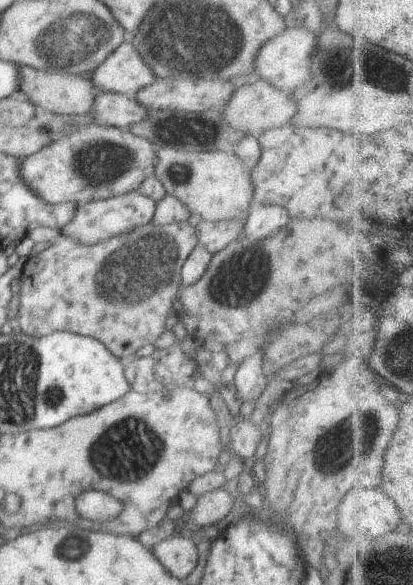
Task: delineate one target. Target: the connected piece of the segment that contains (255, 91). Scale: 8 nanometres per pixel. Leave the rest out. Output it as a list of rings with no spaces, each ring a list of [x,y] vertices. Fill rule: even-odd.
[[[253,82],[253,84],[237,88],[223,107],[225,112],[222,116],[227,120],[227,122],[223,122],[224,124],[231,124],[233,128],[241,128],[255,136],[259,136],[261,132],[265,132],[269,128],[283,126],[285,122],[291,120],[293,110],[295,110],[295,104],[285,94],[277,92],[273,86],[263,84],[263,82]]]

